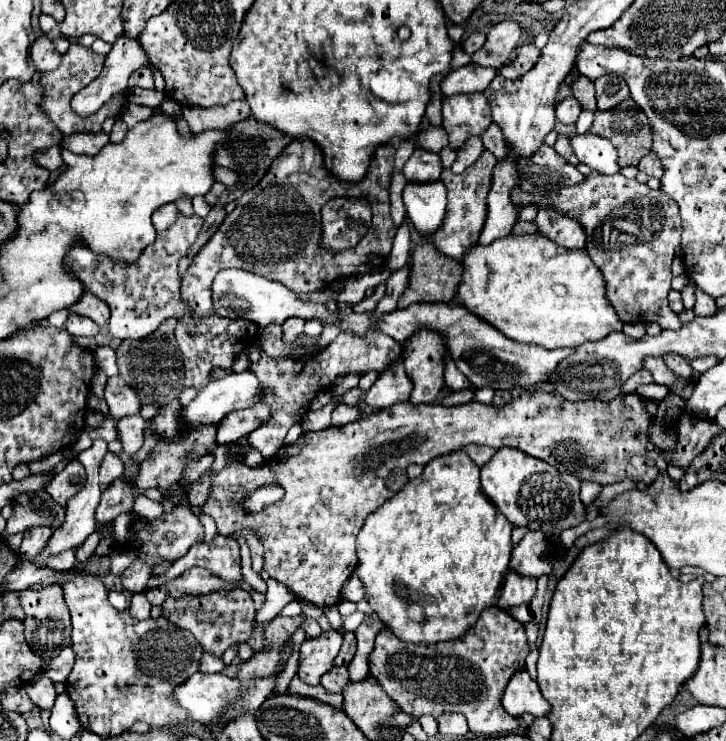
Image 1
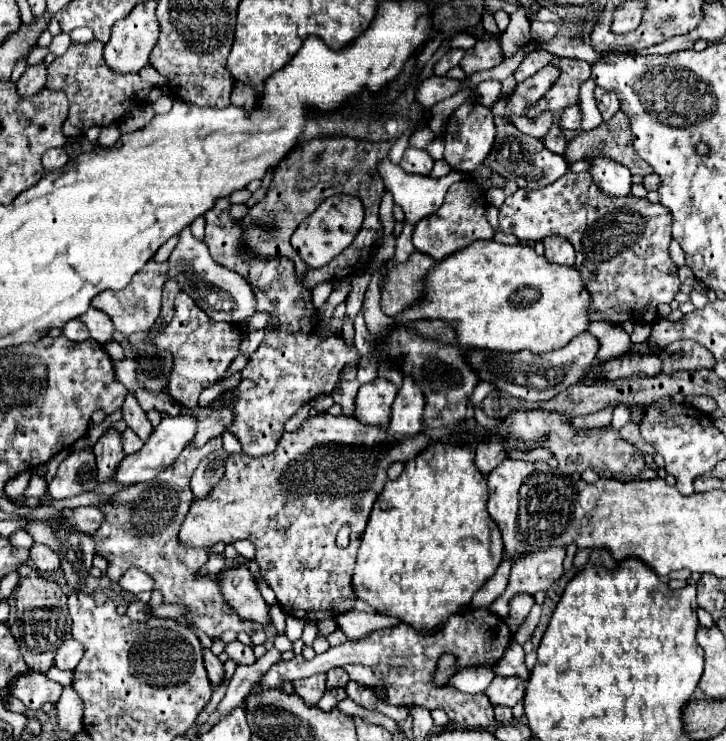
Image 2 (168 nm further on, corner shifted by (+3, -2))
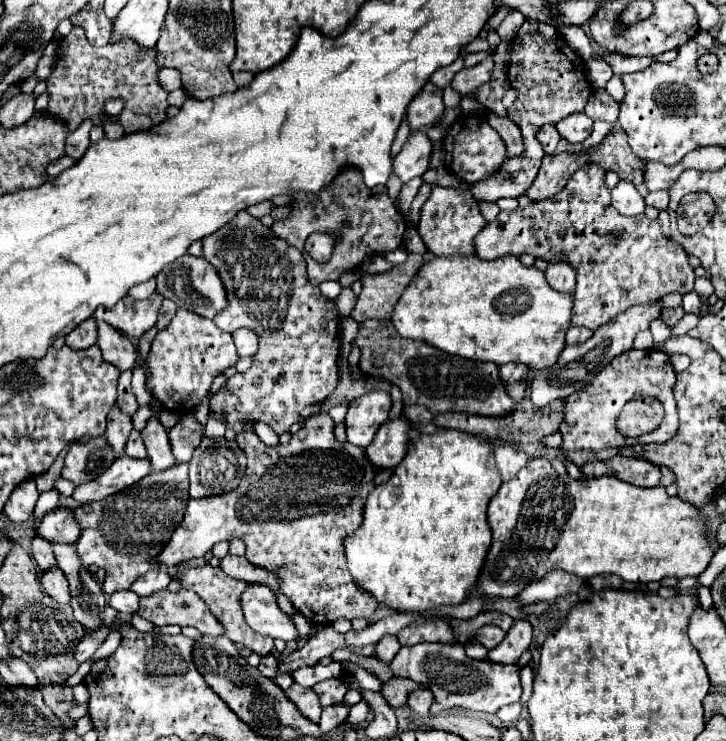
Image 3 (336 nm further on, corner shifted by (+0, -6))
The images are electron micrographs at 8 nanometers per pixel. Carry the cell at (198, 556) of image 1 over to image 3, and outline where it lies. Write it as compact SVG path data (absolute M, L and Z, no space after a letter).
M259 582L247 584L241 594L241 608L245 614L245 622L261 636L279 638L279 640L295 640L297 632L293 622L285 612L279 610L275 602L275 594Z

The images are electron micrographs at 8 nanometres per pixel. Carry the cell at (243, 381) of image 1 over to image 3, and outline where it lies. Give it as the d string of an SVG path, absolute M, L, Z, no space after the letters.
M123 454L99 478L91 480L91 484L81 484L79 488L75 488L73 498L79 500L81 504L103 500L103 498L135 484L137 480L147 476L149 472L151 472L151 460L149 458L137 460L137 458Z

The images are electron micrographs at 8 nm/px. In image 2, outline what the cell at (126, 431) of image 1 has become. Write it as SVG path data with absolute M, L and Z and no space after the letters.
M126 428L122 432L122 442L124 442L124 452L126 454L134 454L134 452L138 452L144 446L144 442L130 428Z

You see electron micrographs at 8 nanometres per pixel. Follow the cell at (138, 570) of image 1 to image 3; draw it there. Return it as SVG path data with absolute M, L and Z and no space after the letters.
M151 570L151 572L143 574L141 578L137 578L137 580L131 584L131 590L133 590L139 598L143 598L143 596L151 596L153 592L165 590L169 582L171 582L171 578L167 576L167 572Z

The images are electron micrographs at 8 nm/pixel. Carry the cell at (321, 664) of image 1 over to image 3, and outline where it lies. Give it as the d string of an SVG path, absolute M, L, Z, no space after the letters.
M293 684L287 692L285 692L293 702L295 706L299 708L299 712L313 720L313 722L319 722L319 716L321 716L321 702L319 702L319 696L311 690L311 688L303 688L299 684Z

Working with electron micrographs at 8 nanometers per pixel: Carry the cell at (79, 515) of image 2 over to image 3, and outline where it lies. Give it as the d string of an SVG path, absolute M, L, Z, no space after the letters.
M57 508L41 520L39 536L55 542L75 542L81 536L81 526L71 508Z

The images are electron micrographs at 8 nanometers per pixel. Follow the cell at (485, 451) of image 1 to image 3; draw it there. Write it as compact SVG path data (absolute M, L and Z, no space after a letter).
M505 446L495 448L495 464L497 464L497 470L499 470L503 482L511 480L519 472L519 468L523 468L523 464L527 464L527 460L529 460L529 456L523 450L515 452Z

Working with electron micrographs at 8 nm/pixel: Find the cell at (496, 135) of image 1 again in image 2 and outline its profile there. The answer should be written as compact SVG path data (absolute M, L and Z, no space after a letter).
M496 116L494 124L496 124L496 142L490 156L486 158L486 166L496 170L500 176L516 182L524 190L536 190L552 184L554 180L558 180L568 172L566 160L560 154L546 150L538 138L522 134L510 120L504 120L504 116Z

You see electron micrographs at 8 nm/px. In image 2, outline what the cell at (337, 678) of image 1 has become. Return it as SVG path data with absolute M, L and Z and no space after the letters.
M334 688L334 690L326 692L326 694L320 698L318 706L320 706L324 712L330 712L330 710L334 710L334 708L338 706L338 702L344 700L344 698L346 698L346 690L344 690L344 688Z

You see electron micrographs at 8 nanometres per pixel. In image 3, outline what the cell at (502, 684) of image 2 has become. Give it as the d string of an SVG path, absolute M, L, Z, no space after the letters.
M417 644L403 646L391 662L395 676L409 676L411 680L431 688L435 694L435 704L431 714L439 716L451 708L467 708L477 712L495 714L501 706L513 704L521 698L519 672L515 664L495 664L489 660L473 660L465 654L461 644L443 646L443 644Z

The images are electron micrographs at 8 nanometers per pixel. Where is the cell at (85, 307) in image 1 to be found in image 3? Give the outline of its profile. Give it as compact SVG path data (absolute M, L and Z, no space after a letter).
M97 320L97 346L101 348L103 358L119 370L129 370L137 364L137 350L131 340L101 320Z

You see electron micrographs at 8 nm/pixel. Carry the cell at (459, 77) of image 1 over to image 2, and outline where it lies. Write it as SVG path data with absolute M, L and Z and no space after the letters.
M430 76L416 84L416 102L430 110L434 104L454 96L460 90L460 82L446 76Z

